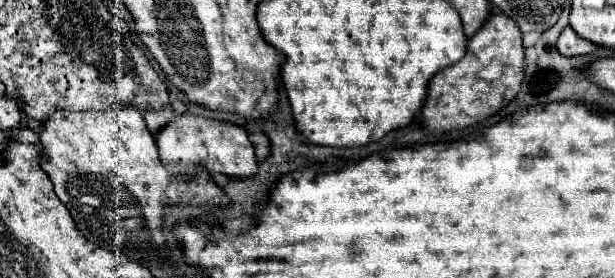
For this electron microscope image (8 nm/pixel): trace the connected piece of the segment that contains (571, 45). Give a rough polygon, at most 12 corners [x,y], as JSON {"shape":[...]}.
{"shape":[[571,26],[561,32],[557,50],[565,56],[593,54],[593,42]]}

